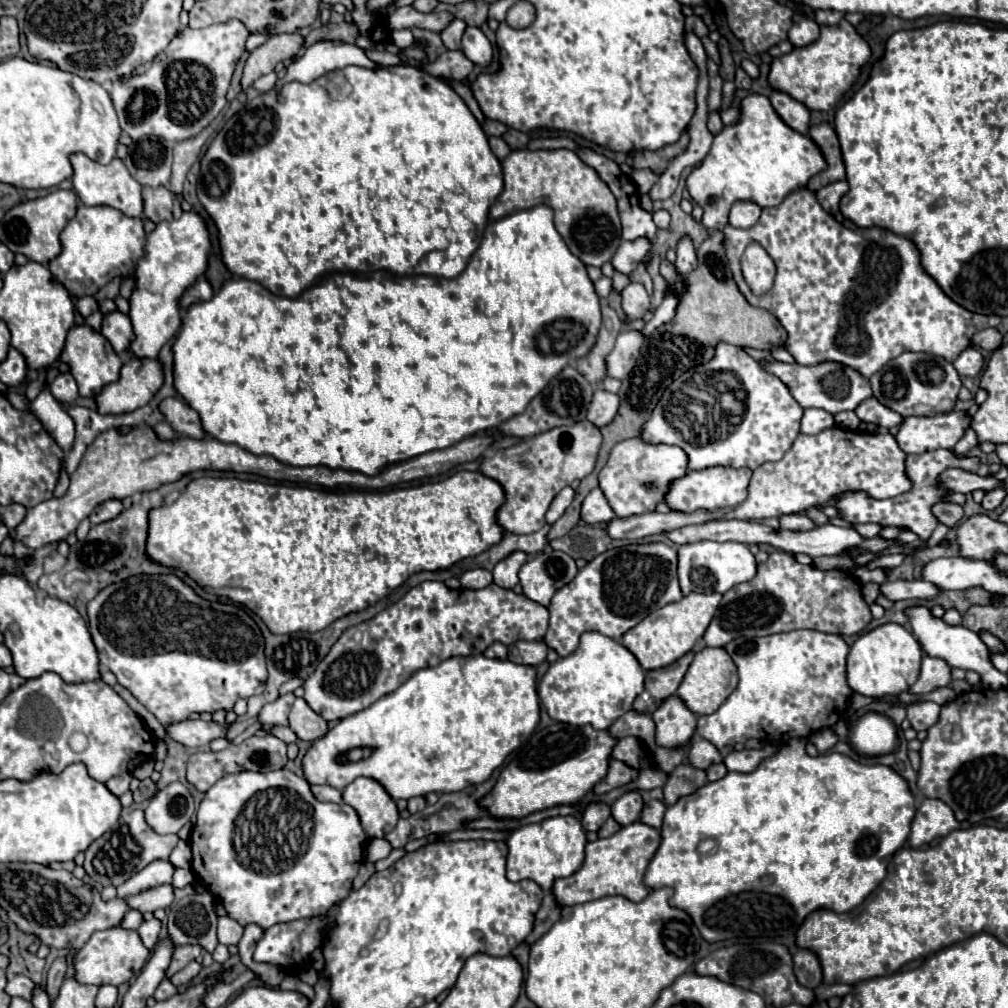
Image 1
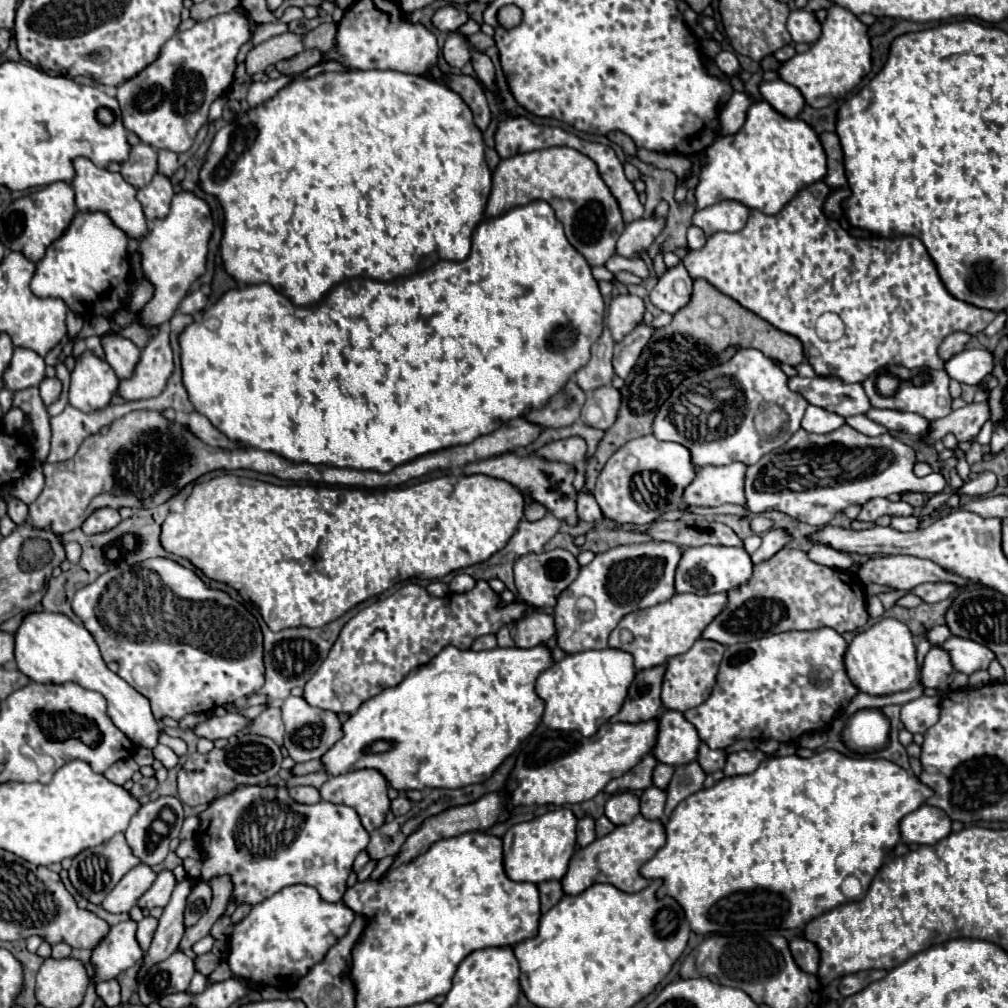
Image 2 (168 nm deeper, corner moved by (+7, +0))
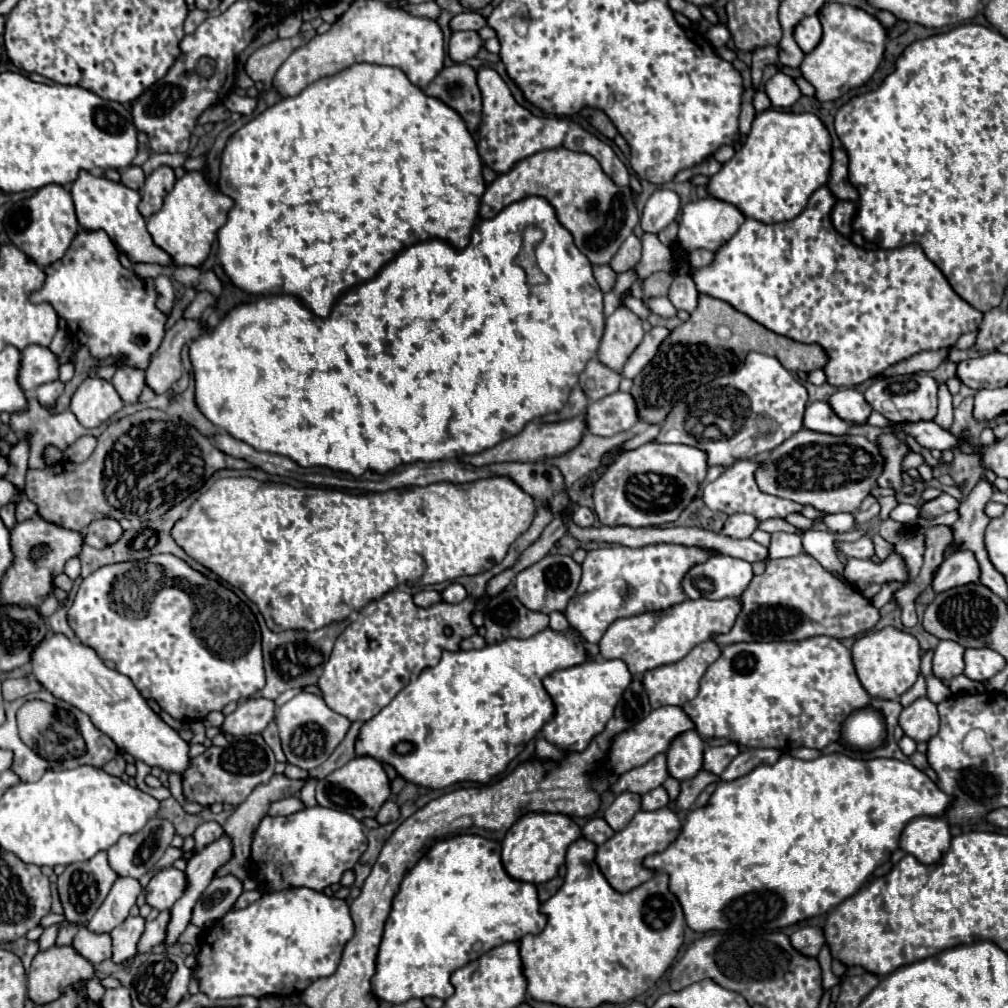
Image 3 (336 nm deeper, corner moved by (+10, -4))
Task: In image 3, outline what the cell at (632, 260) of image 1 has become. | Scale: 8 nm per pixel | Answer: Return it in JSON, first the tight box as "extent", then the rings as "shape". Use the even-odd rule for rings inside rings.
{"extent":[641,189,681,233],"shape":[[[657,189],[645,203],[643,215],[641,215],[641,227],[649,233],[659,233],[663,227],[667,227],[671,221],[675,221],[681,207],[681,199],[671,189]]]}

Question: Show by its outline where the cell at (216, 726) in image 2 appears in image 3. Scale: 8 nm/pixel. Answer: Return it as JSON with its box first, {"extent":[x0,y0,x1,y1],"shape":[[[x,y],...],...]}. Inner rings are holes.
{"extent":[221,697,275,735],"shape":[[[265,697],[247,699],[239,703],[239,707],[225,717],[221,727],[223,733],[231,735],[251,735],[261,733],[275,719],[275,703]]]}

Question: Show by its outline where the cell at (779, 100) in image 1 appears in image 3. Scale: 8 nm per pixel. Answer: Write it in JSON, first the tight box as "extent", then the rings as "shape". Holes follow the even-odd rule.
{"extent":[765,71,801,107],"shape":[[[777,71],[765,85],[765,91],[773,103],[773,107],[791,107],[799,97],[801,91],[797,87],[797,83],[793,81],[793,77]]]}

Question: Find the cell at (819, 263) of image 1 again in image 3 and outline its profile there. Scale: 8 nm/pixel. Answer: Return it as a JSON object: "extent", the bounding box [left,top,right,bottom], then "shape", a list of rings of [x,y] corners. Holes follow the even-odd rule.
{"extent":[691,187,983,387],"shape":[[[821,187],[811,195],[807,209],[791,223],[767,225],[745,219],[735,237],[719,247],[713,263],[691,273],[699,293],[727,301],[773,333],[801,343],[819,343],[829,355],[827,383],[835,387],[861,385],[901,359],[921,351],[947,349],[961,335],[977,331],[983,313],[951,289],[945,275],[925,257],[921,245],[865,251],[835,233],[831,225],[831,205],[835,203],[837,197]]]}

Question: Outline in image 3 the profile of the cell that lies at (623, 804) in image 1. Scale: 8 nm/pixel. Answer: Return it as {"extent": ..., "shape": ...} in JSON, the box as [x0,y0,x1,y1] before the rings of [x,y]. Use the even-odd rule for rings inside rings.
{"extent":[605,793,641,831],"shape":[[[621,793],[615,797],[615,801],[605,811],[605,821],[611,825],[611,829],[621,831],[627,827],[631,817],[641,809],[641,795],[639,793]]]}

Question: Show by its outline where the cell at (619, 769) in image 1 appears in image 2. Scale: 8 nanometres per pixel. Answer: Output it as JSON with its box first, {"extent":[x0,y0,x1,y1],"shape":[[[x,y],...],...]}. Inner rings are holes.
{"extent":[604,753,658,793],"shape":[[[648,753],[642,757],[642,761],[638,765],[634,765],[634,769],[626,771],[622,777],[612,779],[604,791],[606,793],[618,793],[618,791],[638,791],[638,789],[646,789],[652,785],[652,771],[658,765],[658,761]]]}

